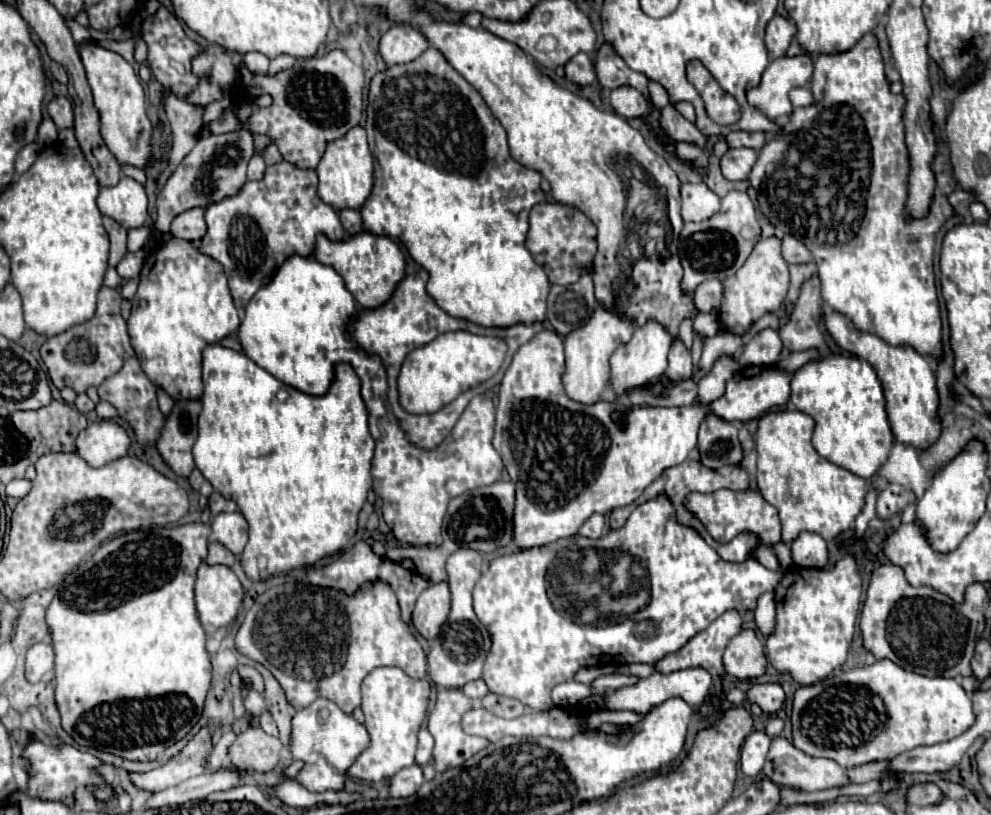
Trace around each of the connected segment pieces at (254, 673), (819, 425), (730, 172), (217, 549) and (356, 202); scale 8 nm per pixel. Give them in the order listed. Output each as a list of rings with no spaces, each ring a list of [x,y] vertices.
[[[239,665],[237,667],[241,679],[245,685],[249,685],[249,689],[255,689],[259,693],[263,693],[263,677],[255,667],[247,667],[247,665]]]
[[[827,355],[809,361],[793,373],[789,399],[797,411],[815,419],[811,443],[821,457],[865,479],[871,479],[887,461],[893,445],[893,433],[885,413],[881,383],[867,361],[853,355]]]
[[[729,149],[721,157],[721,173],[729,181],[743,181],[747,179],[755,161],[757,153],[753,149]]]
[[[209,543],[209,555],[207,555],[207,563],[209,565],[217,565],[217,563],[221,563],[221,565],[229,565],[229,567],[233,567],[233,563],[237,561],[237,557],[227,549],[227,547],[223,547],[221,543]]]
[[[363,127],[349,129],[343,137],[329,141],[327,149],[317,165],[319,175],[319,197],[333,209],[359,209],[373,187],[373,157],[367,147]]]

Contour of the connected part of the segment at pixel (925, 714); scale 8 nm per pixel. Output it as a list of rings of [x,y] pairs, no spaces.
[[[881,659],[873,665],[833,673],[819,683],[799,687],[791,713],[793,745],[811,757],[833,759],[841,767],[853,767],[869,761],[887,761],[889,757],[919,745],[937,745],[965,733],[965,729],[969,729],[975,721],[971,705],[973,703],[969,695],[965,695],[963,687],[955,679],[917,675],[901,669],[889,659]]]

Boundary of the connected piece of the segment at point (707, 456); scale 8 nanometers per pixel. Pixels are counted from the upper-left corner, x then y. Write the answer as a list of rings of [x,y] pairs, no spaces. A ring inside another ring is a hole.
[[[709,413],[699,427],[697,449],[701,453],[701,463],[711,469],[721,469],[723,465],[739,465],[743,461],[737,427],[713,413]]]

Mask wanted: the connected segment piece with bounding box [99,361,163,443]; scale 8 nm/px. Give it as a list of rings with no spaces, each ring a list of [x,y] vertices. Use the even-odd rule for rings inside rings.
[[[125,361],[123,369],[119,373],[115,373],[113,377],[107,377],[99,385],[99,397],[101,397],[101,401],[109,401],[111,405],[117,407],[119,415],[133,427],[137,441],[141,441],[141,443],[155,443],[157,441],[157,433],[161,433],[163,413],[157,407],[155,385],[141,371],[139,361]]]

